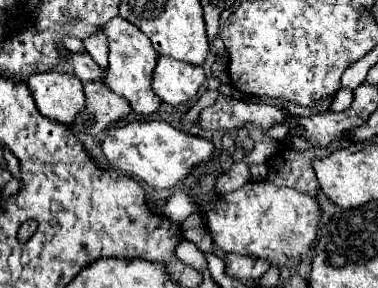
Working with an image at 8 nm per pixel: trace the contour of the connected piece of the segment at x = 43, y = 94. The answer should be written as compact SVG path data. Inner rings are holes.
M48 71L32 75L26 83L38 111L52 121L72 125L76 115L84 111L84 91L76 75Z

